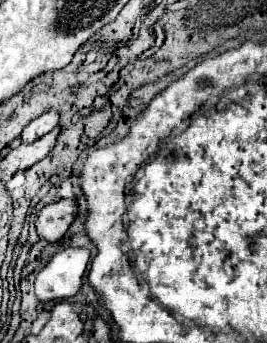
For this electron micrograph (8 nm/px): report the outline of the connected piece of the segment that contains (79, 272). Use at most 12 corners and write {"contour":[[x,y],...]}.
{"contour":[[64,248],[36,276],[42,302],[78,294],[88,248]]}

